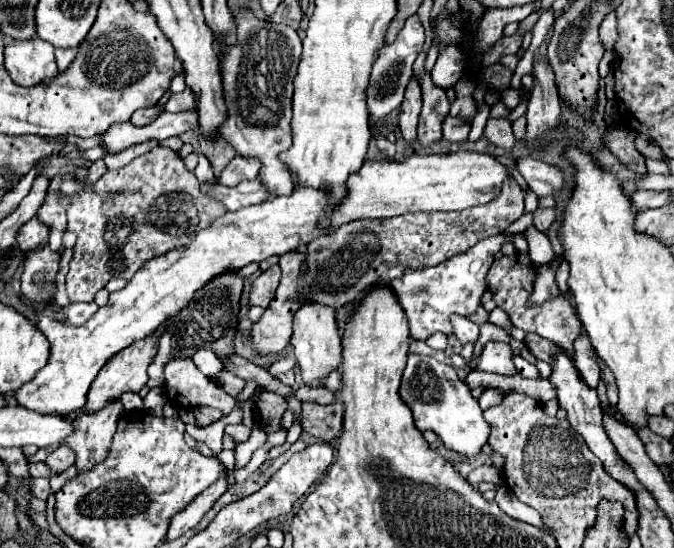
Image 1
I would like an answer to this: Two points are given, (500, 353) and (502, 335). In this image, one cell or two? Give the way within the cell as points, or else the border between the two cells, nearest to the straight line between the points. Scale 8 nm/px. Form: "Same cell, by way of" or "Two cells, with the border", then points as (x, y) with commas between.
Two cells, with the border (472, 368), (477, 364), (477, 356), (483, 352), (487, 342), (496, 341), (509, 344)

